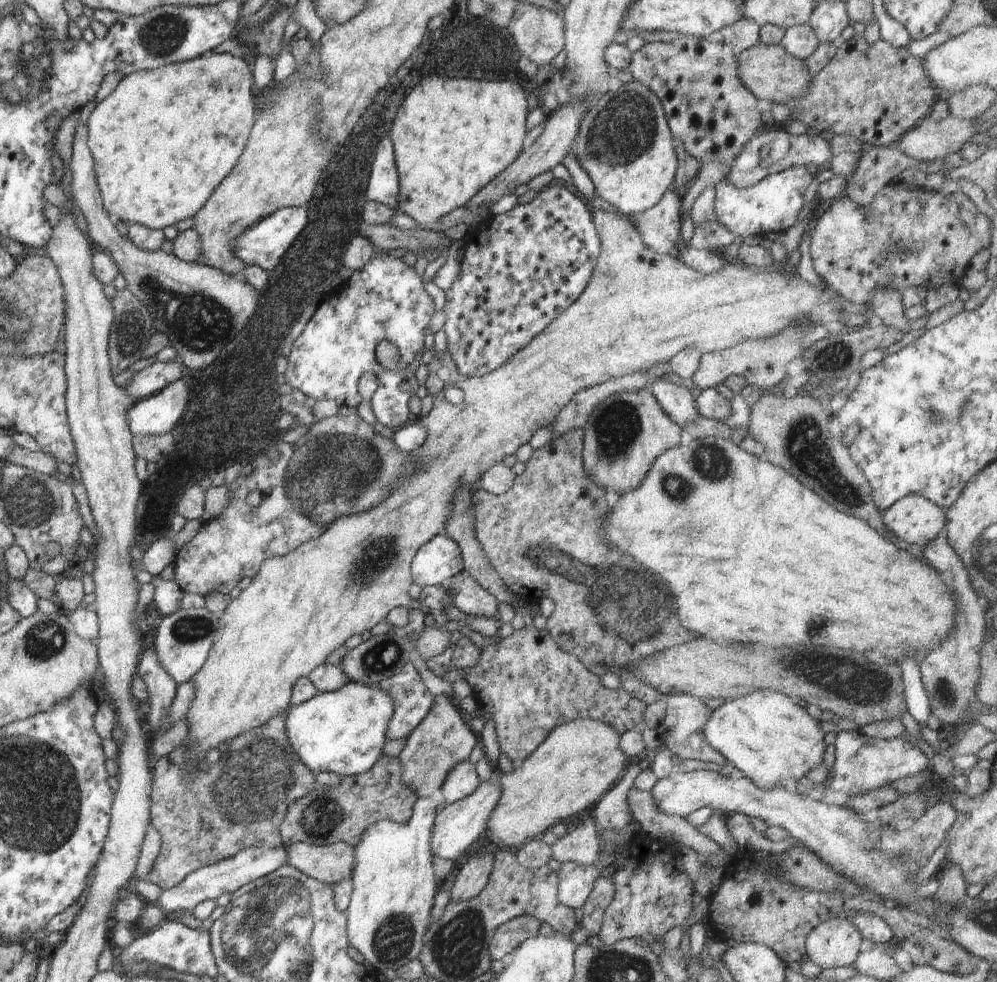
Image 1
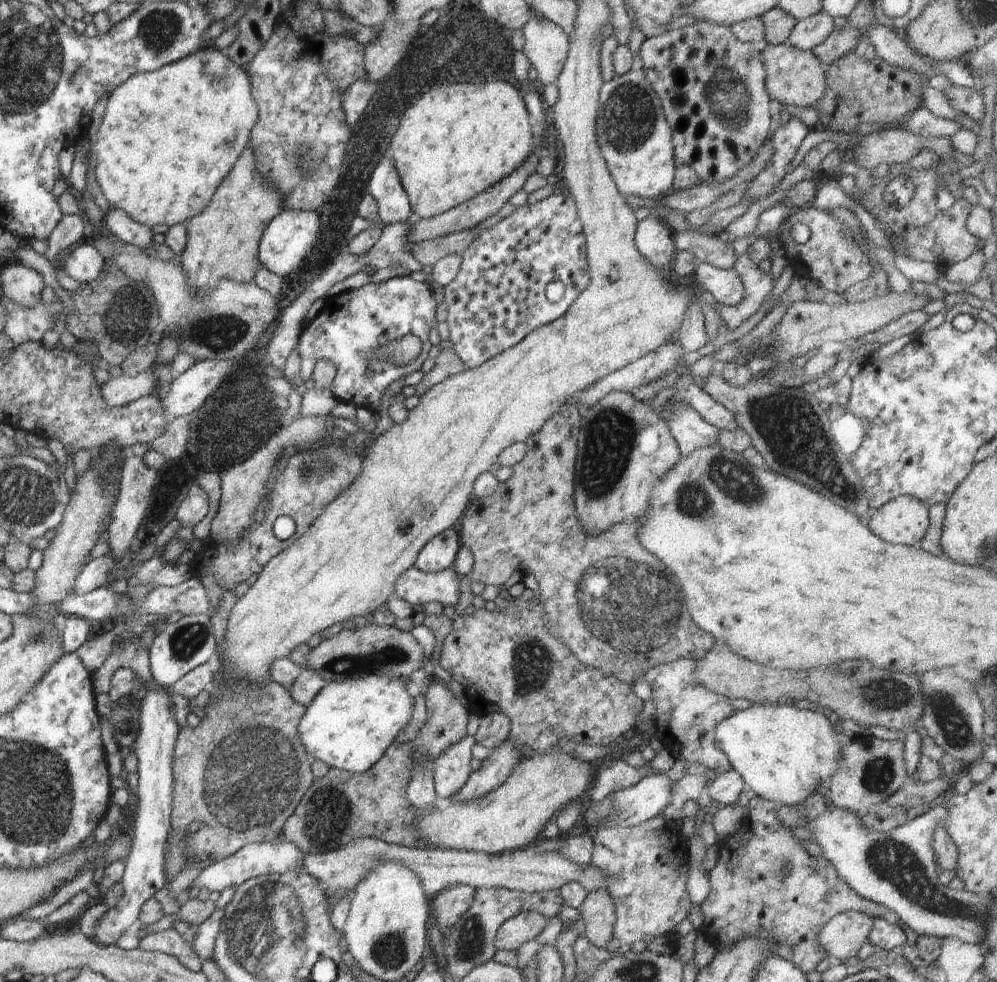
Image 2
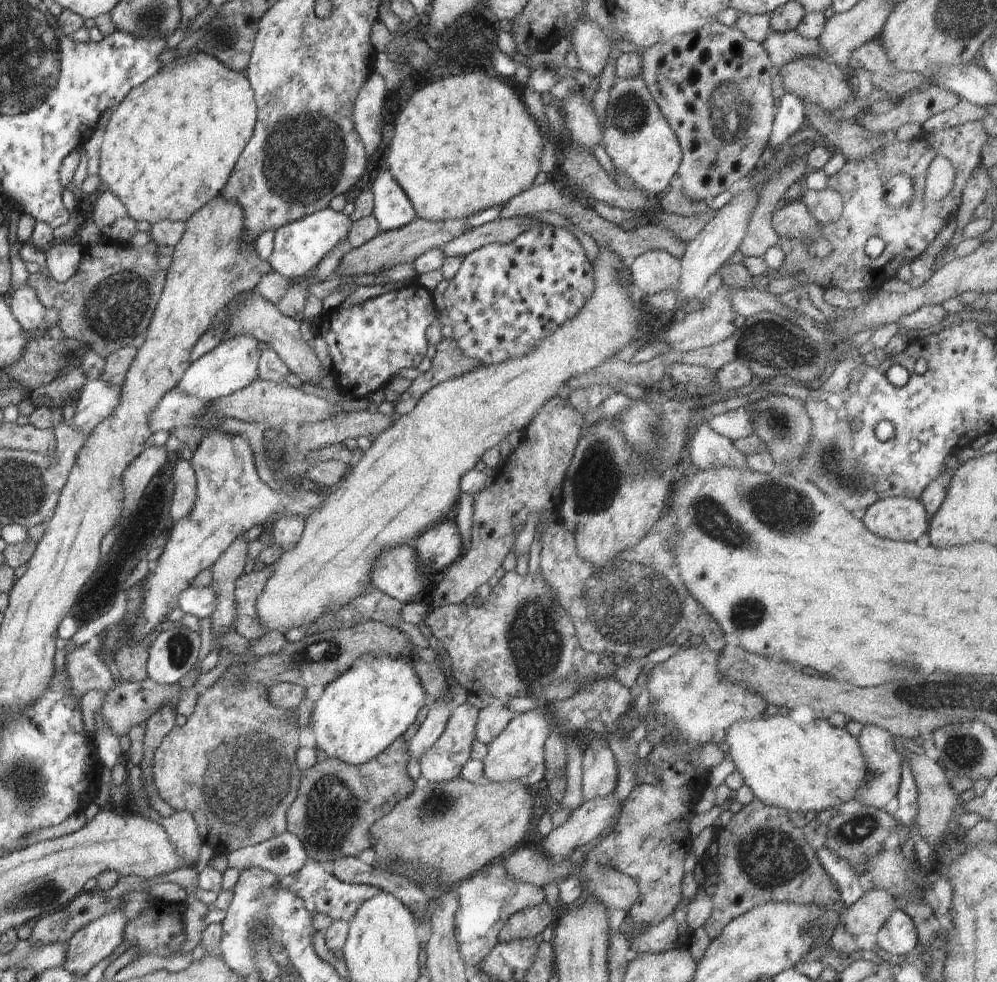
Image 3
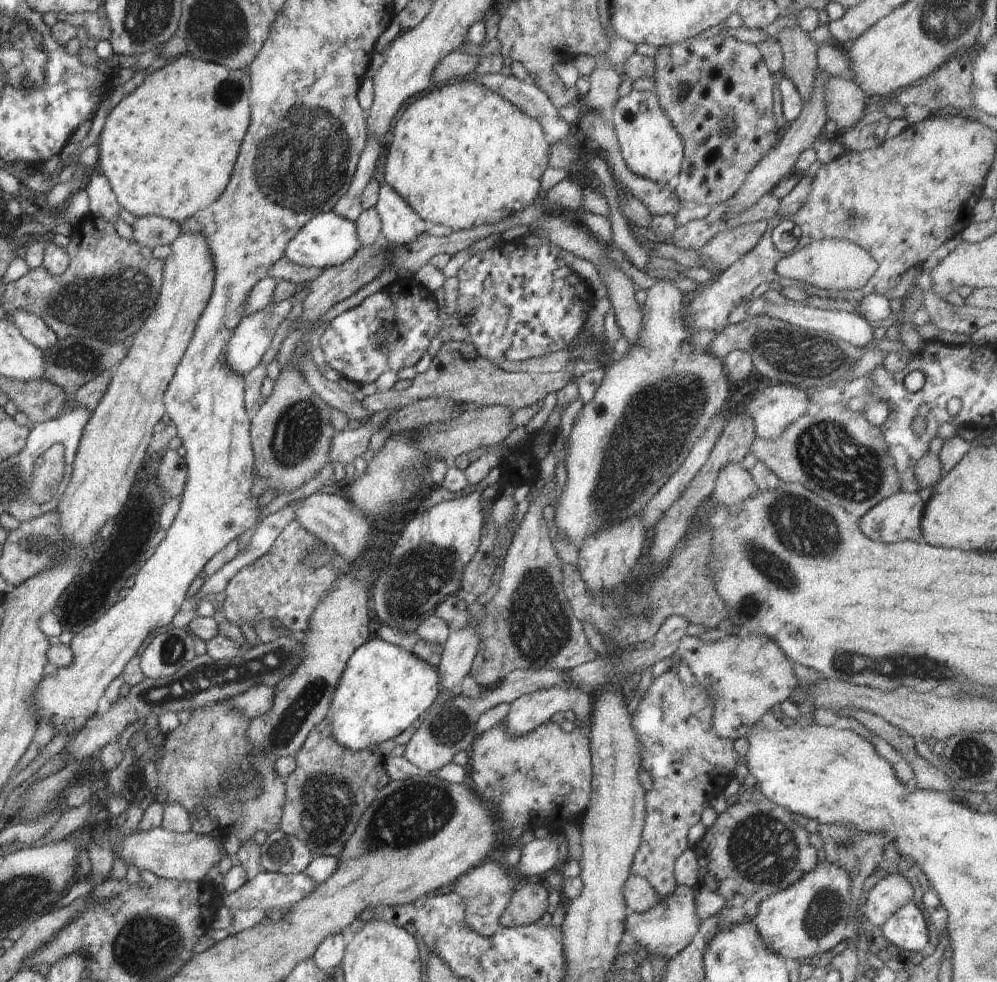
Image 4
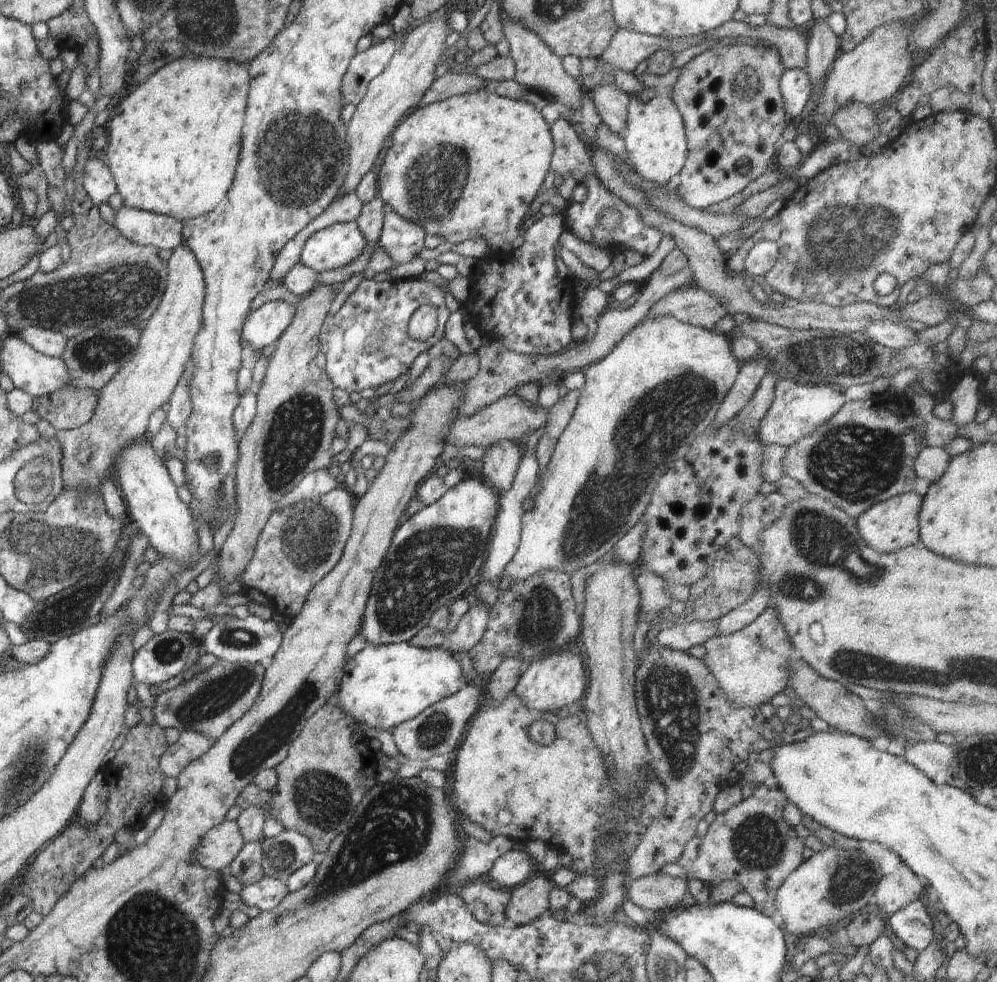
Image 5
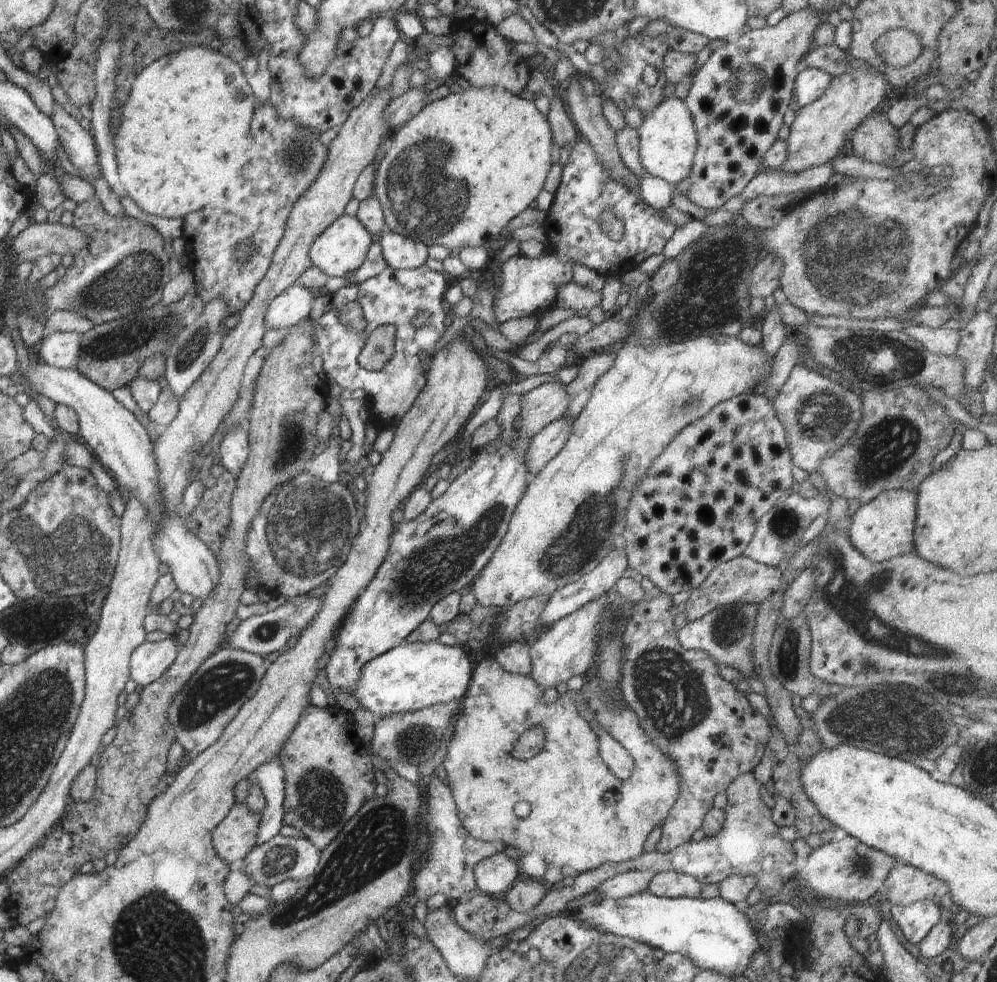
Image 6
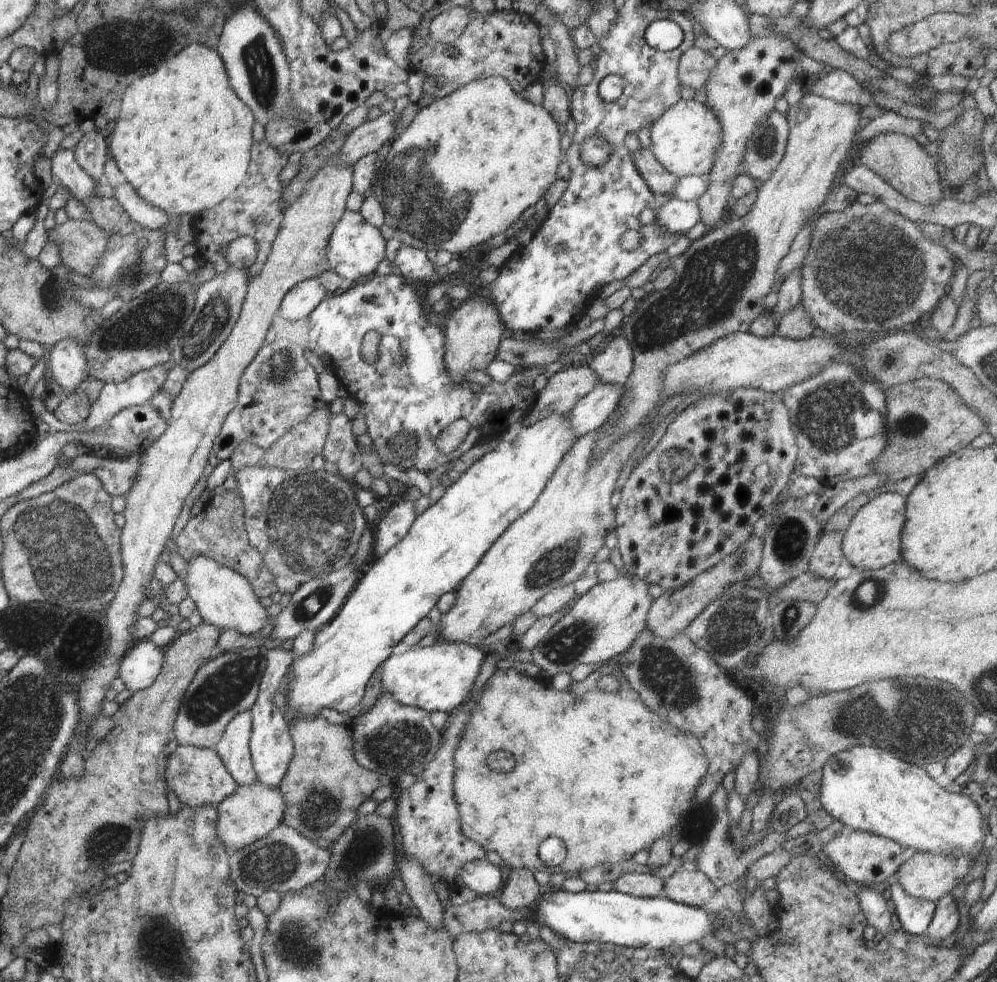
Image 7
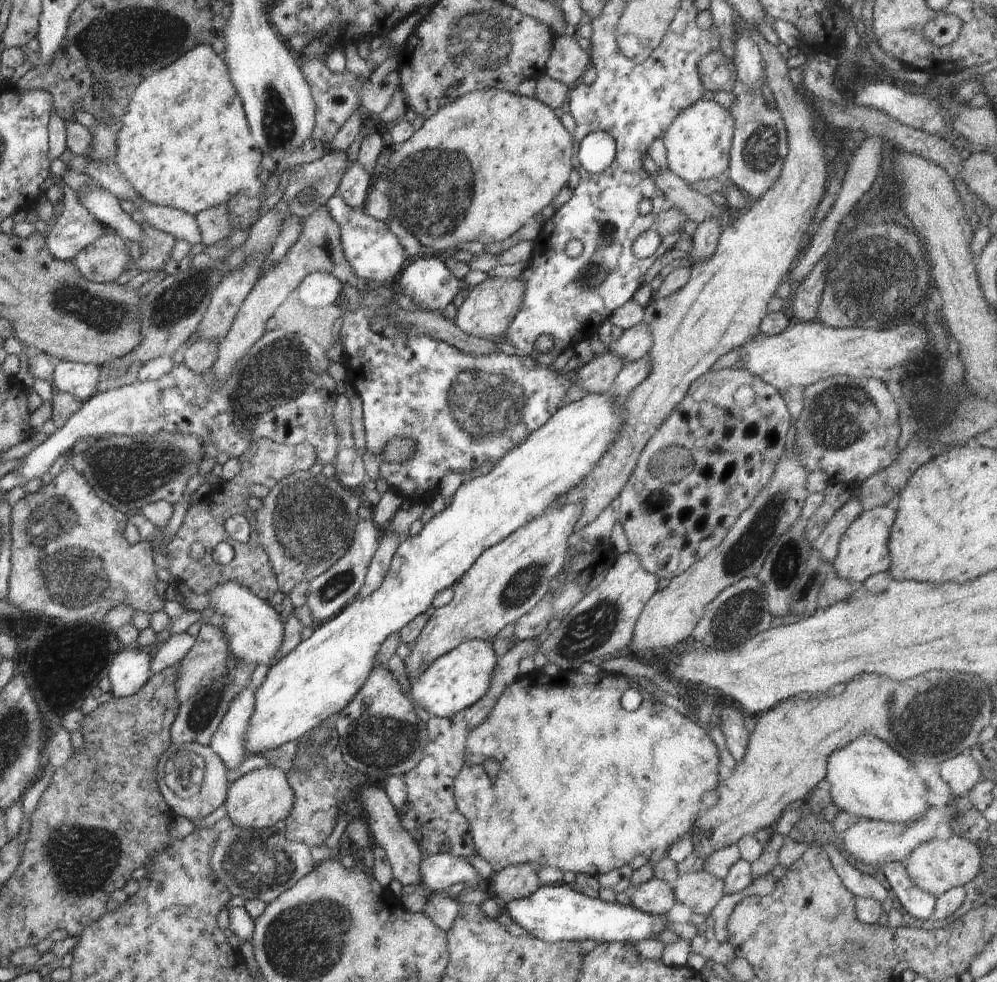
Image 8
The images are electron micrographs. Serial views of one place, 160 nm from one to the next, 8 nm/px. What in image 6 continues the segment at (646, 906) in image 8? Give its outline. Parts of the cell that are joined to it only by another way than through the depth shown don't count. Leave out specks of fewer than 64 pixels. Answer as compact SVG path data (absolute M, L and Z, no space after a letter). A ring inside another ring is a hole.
M626 871L606 880L597 890L600 897L623 899L648 890L653 876L650 871Z

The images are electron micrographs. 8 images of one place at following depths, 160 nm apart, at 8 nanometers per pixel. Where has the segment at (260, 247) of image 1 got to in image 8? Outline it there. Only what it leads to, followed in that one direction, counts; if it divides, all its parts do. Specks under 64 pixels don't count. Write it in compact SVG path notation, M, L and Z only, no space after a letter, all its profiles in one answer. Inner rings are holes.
M335 193L325 205L338 224L342 252L354 274L364 282L373 285L391 285L399 277L401 270L409 262L396 236L389 230L387 223L374 220L362 208L350 208Z

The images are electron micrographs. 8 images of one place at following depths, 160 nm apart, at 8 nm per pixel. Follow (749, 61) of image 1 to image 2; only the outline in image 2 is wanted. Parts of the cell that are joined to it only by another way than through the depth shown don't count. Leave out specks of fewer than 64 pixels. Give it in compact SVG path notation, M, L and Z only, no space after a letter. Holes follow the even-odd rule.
M768 44L763 52L763 58L767 77L765 87L773 104L788 105L791 108L814 107L826 92L825 66L812 51L803 51L791 44Z

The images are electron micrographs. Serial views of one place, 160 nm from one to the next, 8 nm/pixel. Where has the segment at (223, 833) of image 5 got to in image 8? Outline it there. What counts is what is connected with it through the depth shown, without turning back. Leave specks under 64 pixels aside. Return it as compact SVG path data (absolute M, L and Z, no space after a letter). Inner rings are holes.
M266 766L252 770L230 784L224 805L226 818L234 826L246 830L264 830L288 817L294 805L294 792L288 785L285 771Z

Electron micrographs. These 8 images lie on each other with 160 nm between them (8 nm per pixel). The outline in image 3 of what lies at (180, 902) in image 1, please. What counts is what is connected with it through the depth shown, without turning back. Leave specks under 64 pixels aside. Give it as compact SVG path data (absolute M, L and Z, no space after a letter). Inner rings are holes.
M290 831L274 838L229 852L229 867L258 867L279 878L296 874L309 862L309 856L300 839Z

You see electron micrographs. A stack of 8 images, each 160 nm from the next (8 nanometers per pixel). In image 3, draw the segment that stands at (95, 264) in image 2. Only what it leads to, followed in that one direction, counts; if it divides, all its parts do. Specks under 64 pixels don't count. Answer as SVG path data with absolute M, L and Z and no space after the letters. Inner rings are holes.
M53 242L46 250L45 261L49 274L59 283L67 281L78 268L82 255L82 245L64 242Z

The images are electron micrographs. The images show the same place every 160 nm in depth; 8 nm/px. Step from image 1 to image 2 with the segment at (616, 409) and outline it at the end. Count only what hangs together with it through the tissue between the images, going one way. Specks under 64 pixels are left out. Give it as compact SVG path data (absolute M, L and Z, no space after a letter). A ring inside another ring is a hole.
M615 390L598 399L582 418L573 501L579 523L593 537L626 517L646 517L653 486L682 459L678 443L658 413L630 393Z

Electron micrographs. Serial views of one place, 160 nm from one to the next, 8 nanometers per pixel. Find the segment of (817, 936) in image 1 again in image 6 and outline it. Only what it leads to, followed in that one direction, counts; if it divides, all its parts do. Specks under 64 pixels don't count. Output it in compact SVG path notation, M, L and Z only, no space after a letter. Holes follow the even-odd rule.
M900 862L892 867L882 892L893 905L904 906L924 899L936 899L936 890L942 884L944 881L936 875Z

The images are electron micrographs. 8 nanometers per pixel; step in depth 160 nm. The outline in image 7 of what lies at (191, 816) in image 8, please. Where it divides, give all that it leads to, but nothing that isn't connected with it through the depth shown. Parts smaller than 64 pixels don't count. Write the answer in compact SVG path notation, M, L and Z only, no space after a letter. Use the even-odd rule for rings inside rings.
M180 744L166 763L165 781L167 790L169 789L177 796L180 804L187 807L203 807L204 805L216 807L238 786L215 750Z

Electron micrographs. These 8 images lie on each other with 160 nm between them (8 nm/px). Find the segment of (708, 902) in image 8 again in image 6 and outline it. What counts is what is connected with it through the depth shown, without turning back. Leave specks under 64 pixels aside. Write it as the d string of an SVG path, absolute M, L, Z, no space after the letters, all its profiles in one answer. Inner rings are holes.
M670 871L653 876L648 891L659 897L702 898L703 885L692 875Z

